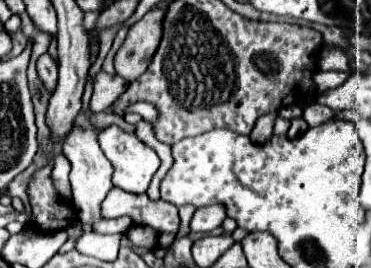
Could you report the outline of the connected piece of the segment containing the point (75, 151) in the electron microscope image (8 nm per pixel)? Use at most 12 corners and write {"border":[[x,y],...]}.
{"border":[[94,129],[68,133],[62,153],[72,163],[78,219],[103,234],[126,233],[128,216],[104,221],[112,163]]}

